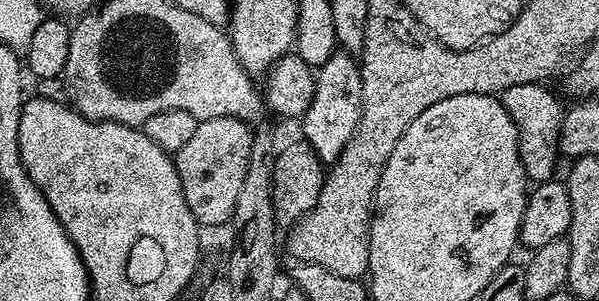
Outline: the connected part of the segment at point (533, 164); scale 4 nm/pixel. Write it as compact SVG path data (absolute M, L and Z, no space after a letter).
M531 81L506 87L506 91L499 94L510 119L514 119L514 127L518 131L518 151L522 159L522 167L526 171L529 182L532 183L553 180L557 176L556 160L561 160L562 157L560 132L566 109L552 98L548 87L547 84Z

